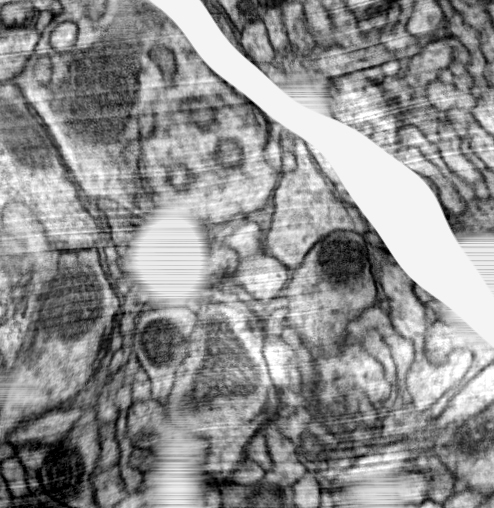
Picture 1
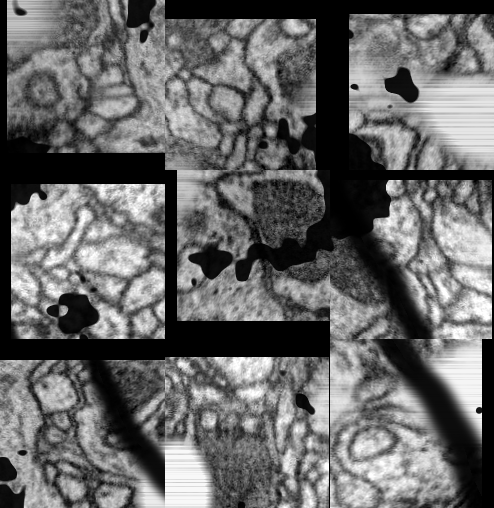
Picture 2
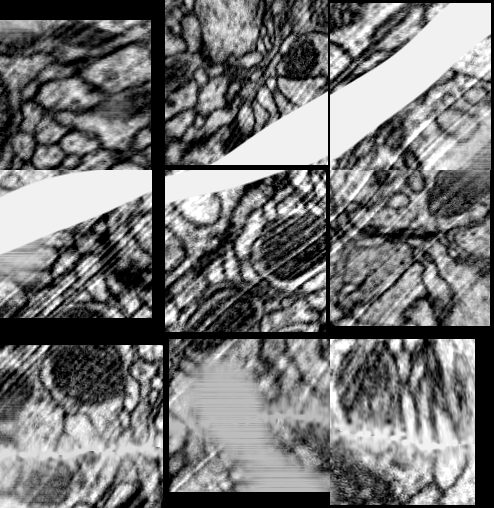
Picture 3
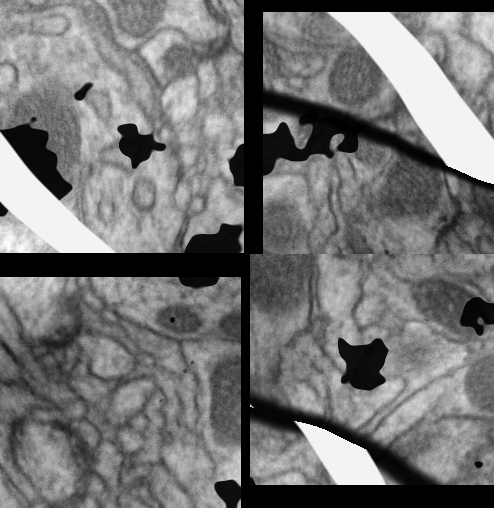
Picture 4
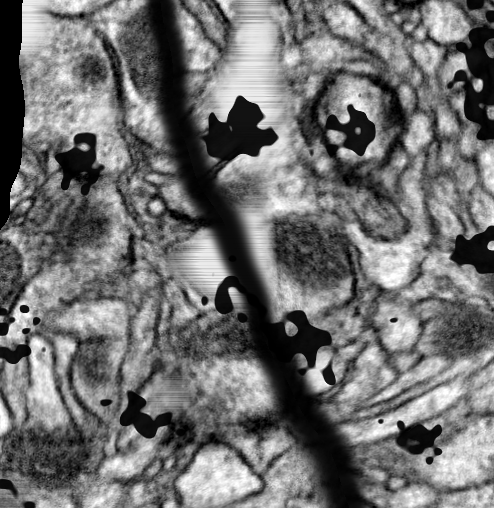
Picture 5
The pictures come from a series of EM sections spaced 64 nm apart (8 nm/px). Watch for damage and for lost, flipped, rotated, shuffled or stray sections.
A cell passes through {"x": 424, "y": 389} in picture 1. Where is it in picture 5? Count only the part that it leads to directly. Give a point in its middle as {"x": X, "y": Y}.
{"x": 426, "y": 369}

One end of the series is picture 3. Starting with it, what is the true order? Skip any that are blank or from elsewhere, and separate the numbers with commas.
3, 2, 5, 4, 1

